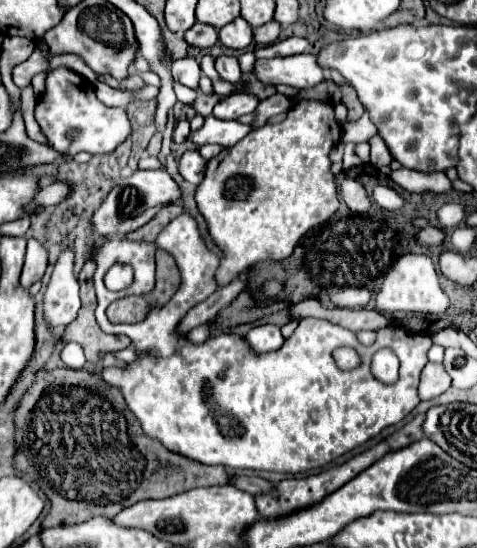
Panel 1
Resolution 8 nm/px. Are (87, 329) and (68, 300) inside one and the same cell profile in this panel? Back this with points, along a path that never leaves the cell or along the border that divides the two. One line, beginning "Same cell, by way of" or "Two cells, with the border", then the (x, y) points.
Two cells, with the border (61, 331), (78, 317), (78, 312), (81, 308), (81, 298), (79, 295), (79, 280), (77, 279), (77, 274)

